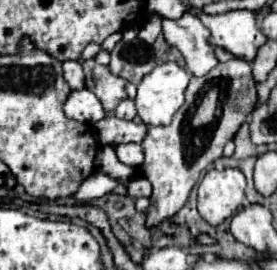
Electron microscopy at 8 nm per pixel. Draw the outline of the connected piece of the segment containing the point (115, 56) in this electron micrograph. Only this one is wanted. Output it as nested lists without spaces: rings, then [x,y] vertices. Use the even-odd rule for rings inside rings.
[[[140,39],[134,41],[120,41],[114,51],[110,53],[112,61],[110,61],[110,71],[126,81],[132,83],[140,83],[144,75],[148,75],[154,65],[154,51],[150,45],[146,45]]]

